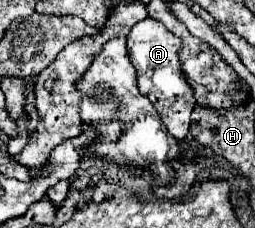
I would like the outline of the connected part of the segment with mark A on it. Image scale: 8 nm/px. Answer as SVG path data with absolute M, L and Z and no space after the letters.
M147 17L145 21L137 23L131 29L127 37L127 51L133 67L137 69L139 92L145 95L157 109L169 133L177 141L185 139L191 125L191 111L195 107L195 99L193 99L193 89L181 71L181 61L179 61L181 41L171 31L167 31L157 19Z

